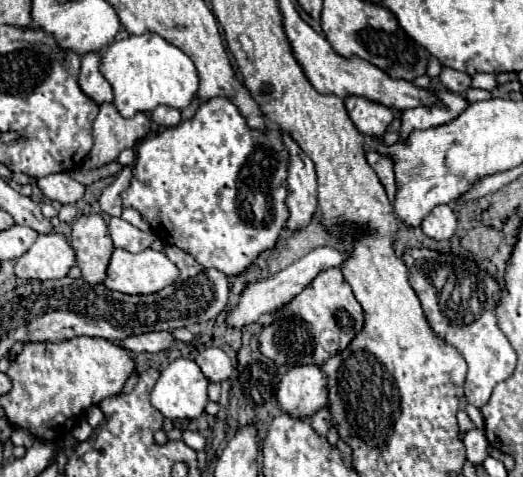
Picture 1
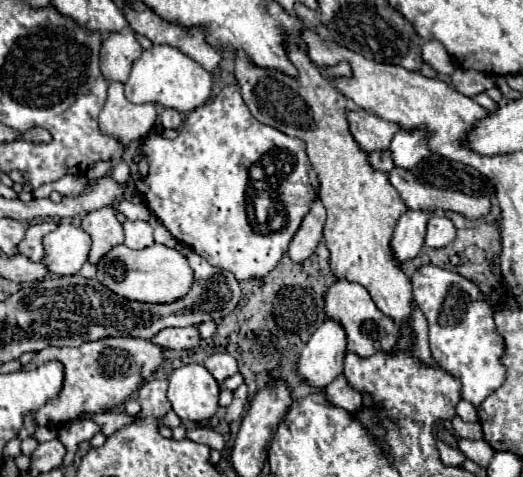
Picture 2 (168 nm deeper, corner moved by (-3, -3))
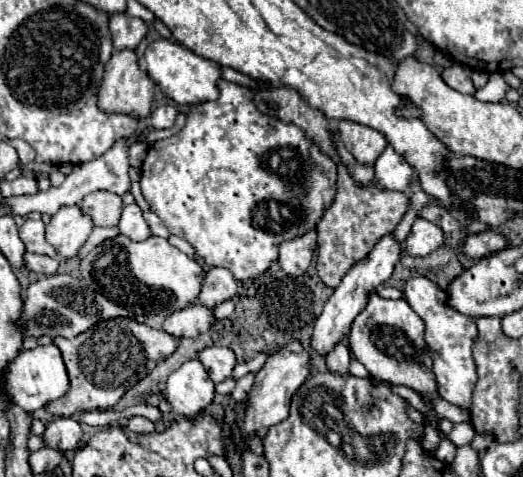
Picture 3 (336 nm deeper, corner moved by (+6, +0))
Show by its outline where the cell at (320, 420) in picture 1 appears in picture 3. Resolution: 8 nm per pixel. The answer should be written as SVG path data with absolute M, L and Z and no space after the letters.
M343 341L337 343L327 353L327 367L329 367L329 371L345 375L349 371L349 361L351 361L351 351L349 351L349 347Z

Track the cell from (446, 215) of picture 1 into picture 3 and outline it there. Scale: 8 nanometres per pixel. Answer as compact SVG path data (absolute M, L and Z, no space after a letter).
M417 217L411 233L403 243L403 251L413 257L425 257L443 243L443 231L435 223Z

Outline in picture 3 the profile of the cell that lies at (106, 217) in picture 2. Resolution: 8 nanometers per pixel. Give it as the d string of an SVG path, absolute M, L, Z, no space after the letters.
M95 191L87 195L79 207L91 215L93 225L99 227L115 227L119 223L119 215L123 211L123 201L119 195L109 191Z

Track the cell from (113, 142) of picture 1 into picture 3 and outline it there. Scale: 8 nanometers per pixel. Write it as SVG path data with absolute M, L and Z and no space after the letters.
M121 49L115 51L113 57L105 65L105 75L103 75L103 85L99 91L99 107L107 113L123 111L127 115L135 115L139 119L147 117L151 113L151 101L153 101L153 87L155 83L147 77L143 69L139 69L137 55L133 49Z

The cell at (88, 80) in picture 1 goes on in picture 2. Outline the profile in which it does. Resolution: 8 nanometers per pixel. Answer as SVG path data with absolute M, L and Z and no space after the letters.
M134 32L108 34L100 48L100 70L110 82L124 84L130 74L132 62L142 54L142 46L136 42Z

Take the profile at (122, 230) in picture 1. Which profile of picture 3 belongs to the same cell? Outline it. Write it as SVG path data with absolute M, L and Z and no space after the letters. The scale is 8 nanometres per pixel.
M137 203L123 207L121 219L119 219L119 229L123 235L127 235L129 239L135 239L135 241L143 241L143 239L151 237L149 225L147 225L143 211Z

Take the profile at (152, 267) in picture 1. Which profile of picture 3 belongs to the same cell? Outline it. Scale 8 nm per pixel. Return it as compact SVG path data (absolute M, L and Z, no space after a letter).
M125 235L107 239L81 259L79 271L91 289L131 315L147 315L151 321L165 321L171 313L195 303L205 277L205 269L197 261L155 235L145 241L131 241Z

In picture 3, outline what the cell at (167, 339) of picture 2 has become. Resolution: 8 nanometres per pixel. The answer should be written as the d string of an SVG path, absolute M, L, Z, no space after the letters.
M191 305L169 315L163 323L163 329L175 337L199 337L201 333L207 333L213 323L213 309L205 305Z

